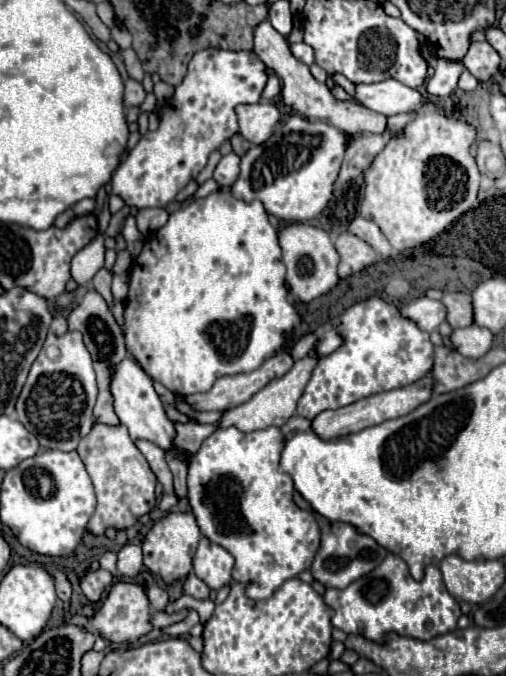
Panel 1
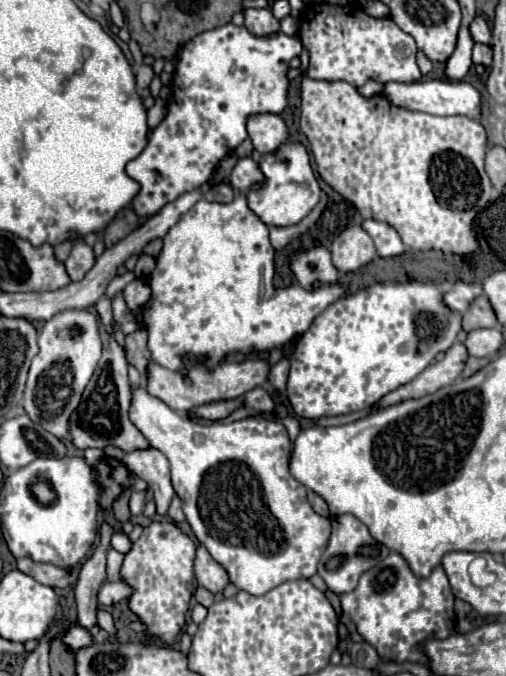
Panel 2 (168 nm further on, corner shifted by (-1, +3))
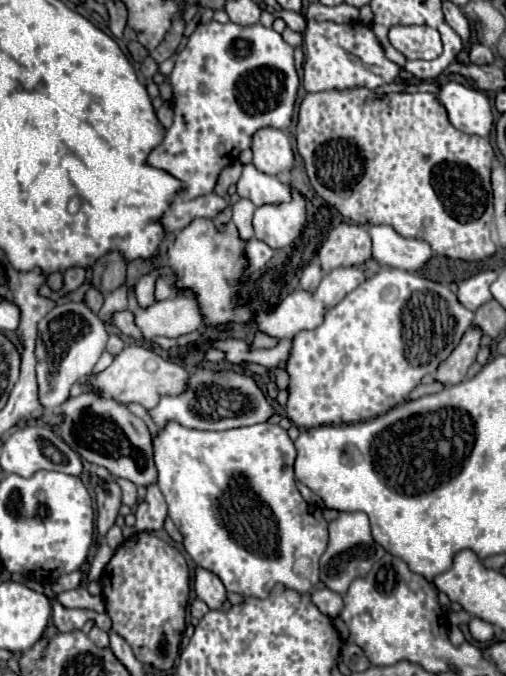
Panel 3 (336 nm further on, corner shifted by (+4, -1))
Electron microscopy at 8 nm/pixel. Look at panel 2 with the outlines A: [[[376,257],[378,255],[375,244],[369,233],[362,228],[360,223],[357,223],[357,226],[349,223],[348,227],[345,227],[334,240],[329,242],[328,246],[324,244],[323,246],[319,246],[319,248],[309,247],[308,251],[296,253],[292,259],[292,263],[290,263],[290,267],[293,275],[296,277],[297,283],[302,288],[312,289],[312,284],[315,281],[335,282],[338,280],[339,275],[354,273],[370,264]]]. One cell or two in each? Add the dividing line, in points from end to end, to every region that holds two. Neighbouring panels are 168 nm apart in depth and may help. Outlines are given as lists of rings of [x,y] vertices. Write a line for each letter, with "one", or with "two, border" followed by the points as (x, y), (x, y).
A: two, border (328, 245), (331, 263), (339, 274)

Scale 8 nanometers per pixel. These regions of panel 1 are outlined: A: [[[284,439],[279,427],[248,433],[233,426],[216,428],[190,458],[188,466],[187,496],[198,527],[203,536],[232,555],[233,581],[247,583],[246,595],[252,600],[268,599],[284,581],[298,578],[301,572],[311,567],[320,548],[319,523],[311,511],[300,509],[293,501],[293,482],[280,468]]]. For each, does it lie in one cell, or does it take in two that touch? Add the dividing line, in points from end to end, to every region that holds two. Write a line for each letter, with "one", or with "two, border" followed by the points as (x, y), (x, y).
A: one

